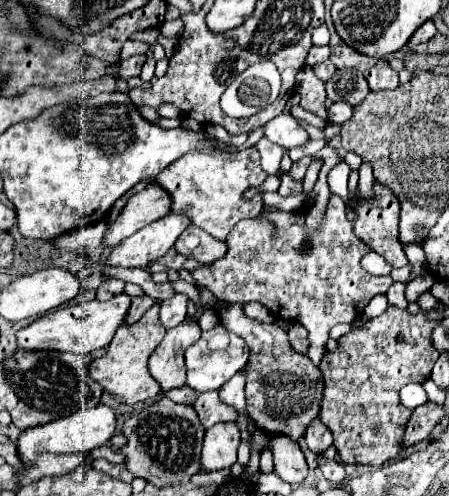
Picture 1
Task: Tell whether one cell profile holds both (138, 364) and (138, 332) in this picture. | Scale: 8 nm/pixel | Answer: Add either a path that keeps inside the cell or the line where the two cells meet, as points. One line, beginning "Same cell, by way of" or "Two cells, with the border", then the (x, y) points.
Same cell, by way of (140, 344)

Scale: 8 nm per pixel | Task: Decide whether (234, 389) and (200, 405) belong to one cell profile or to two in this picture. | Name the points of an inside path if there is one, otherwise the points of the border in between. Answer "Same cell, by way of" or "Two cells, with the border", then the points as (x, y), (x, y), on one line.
Two cells, with the border (220, 390), (220, 399), (222, 399), (224, 403), (234, 406), (239, 414)

